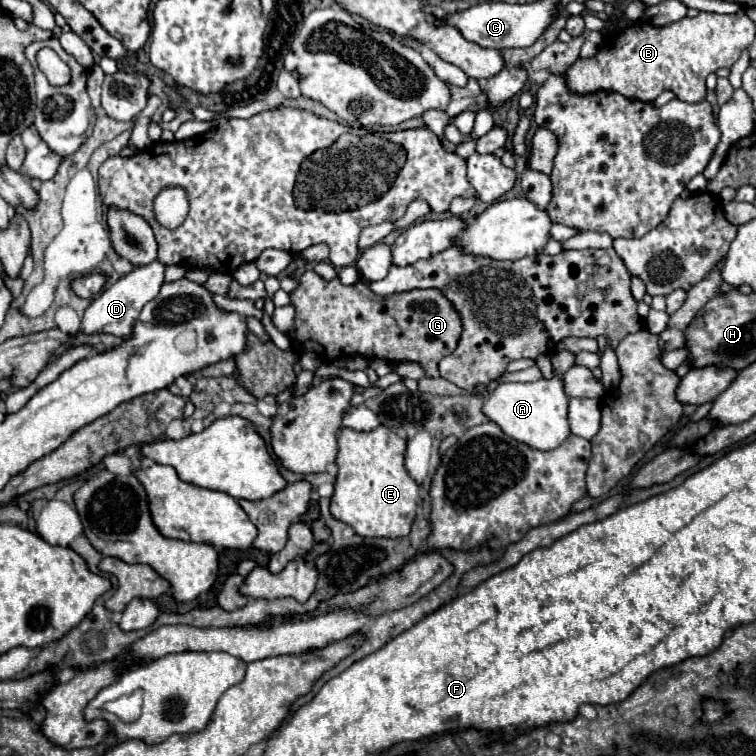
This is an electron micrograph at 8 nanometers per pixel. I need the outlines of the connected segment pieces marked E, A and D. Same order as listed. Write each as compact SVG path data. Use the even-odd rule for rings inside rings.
M378 426L372 432L342 428L338 434L338 448L338 476L330 502L330 514L348 524L362 538L408 536L418 508L418 484L404 468L406 440L392 434L386 426Z
M560 378L552 380L538 380L530 384L516 384L516 382L506 382L498 384L494 392L490 392L484 400L482 406L484 416L490 418L500 430L514 438L516 442L528 444L530 448L536 450L554 450L560 446L568 436L568 396L564 394L564 388L560 386Z
M158 260L144 268L134 268L130 274L122 276L116 284L112 284L110 288L100 292L100 296L96 296L92 300L92 304L86 308L86 312L82 316L80 332L82 334L104 332L104 334L112 334L112 336L130 336L134 330L134 324L140 316L140 310L144 308L146 302L150 302L158 296L162 282L164 282L164 264L160 264Z

